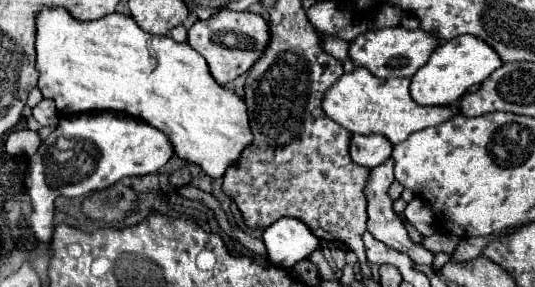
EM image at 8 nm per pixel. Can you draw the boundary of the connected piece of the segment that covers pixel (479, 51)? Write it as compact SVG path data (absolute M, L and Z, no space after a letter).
M460 36L456 40L438 44L428 62L412 76L410 96L420 106L452 106L468 92L470 86L480 84L500 66L502 60L490 46L486 46L486 42L474 36Z

